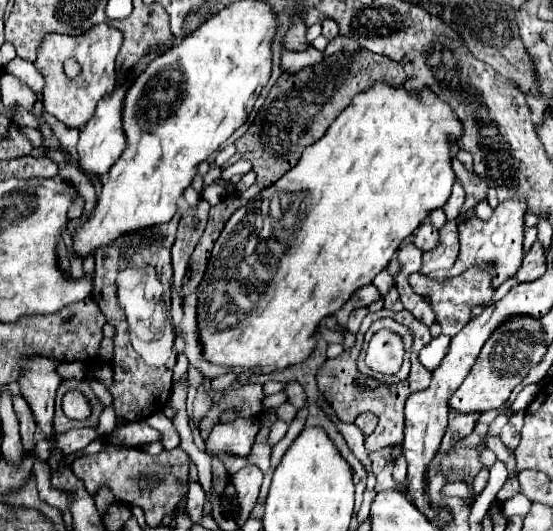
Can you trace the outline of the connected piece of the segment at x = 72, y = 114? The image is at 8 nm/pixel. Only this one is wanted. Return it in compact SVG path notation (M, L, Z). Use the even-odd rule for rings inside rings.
M96 25L92 31L88 31L88 35L82 37L46 35L40 47L40 55L34 63L46 81L42 97L44 109L58 121L62 121L66 127L80 129L82 125L86 125L94 115L98 101L108 97L116 87L114 61L120 51L120 45L122 45L122 33L110 25ZM68 57L74 57L82 65L82 71L76 79L68 79L62 73L62 63Z

